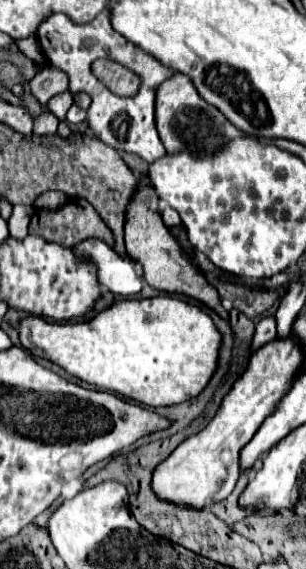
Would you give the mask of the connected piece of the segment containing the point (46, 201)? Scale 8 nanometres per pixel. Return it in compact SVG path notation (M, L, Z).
M46 191L44 195L36 199L36 207L42 207L42 209L58 209L64 203L66 203L66 195L56 193L56 191Z

